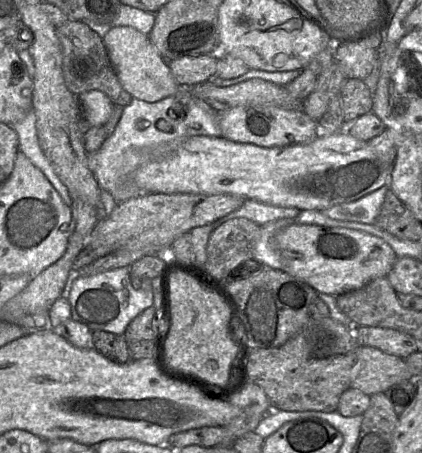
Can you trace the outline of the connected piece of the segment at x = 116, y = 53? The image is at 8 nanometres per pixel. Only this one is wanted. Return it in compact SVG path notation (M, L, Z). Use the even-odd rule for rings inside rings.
M111 25L110 30L102 37L110 61L114 66L118 78L123 88L131 94L132 98L143 100L149 103L158 102L162 99L176 96L191 96L190 87L181 86L174 78L168 66L168 61L165 60L152 44L148 35L129 26Z

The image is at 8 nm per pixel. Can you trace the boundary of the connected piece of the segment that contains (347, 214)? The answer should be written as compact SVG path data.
M385 185L358 200L332 206L322 212L335 220L373 224L380 212L388 188L389 186Z

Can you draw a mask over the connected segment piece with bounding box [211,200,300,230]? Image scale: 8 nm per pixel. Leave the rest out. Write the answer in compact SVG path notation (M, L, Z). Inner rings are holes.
M246 200L238 210L217 220L211 225L214 230L229 219L246 218L263 226L276 220L293 218L299 212L299 209L293 207L273 206L255 200Z

